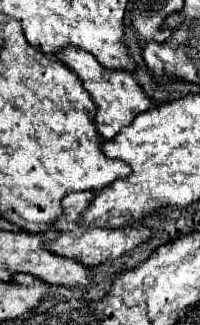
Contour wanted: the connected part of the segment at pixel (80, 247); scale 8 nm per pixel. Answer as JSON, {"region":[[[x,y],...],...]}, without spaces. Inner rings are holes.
{"region":[[[82,191],[82,193],[68,193],[64,199],[62,199],[62,217],[58,217],[58,221],[54,221],[54,229],[60,231],[58,239],[50,241],[46,245],[46,249],[58,257],[66,257],[66,259],[74,259],[74,261],[80,261],[82,265],[100,265],[104,261],[110,261],[110,259],[118,259],[120,255],[124,255],[126,251],[146,243],[152,235],[150,229],[146,227],[124,227],[124,229],[86,229],[80,225],[80,215],[82,211],[90,205],[94,193],[92,191]]]}

